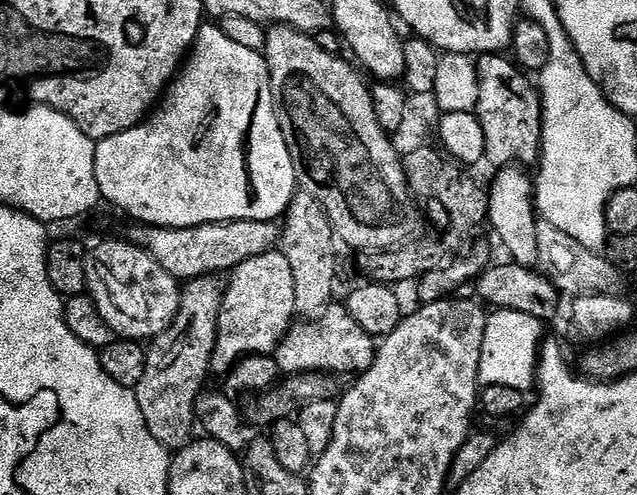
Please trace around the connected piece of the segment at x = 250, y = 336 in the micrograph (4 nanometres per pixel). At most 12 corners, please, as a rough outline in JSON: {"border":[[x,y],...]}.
{"border":[[284,253],[232,269],[209,368],[272,354],[298,316]]}

